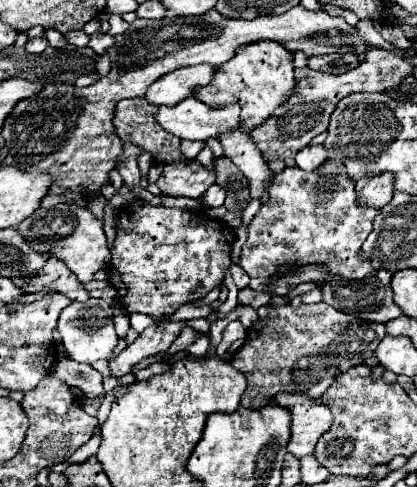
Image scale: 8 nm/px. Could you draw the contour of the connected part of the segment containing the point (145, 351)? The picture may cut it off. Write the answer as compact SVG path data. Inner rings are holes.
M160 321L158 325L144 329L132 345L126 345L112 361L108 361L110 373L116 377L124 377L130 373L132 365L142 361L144 357L166 351L172 345L172 341L178 337L182 327L184 327L182 321L178 321L178 323Z

